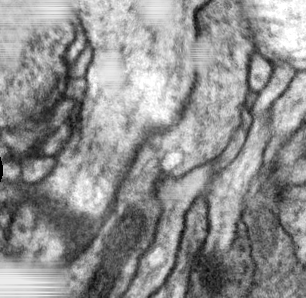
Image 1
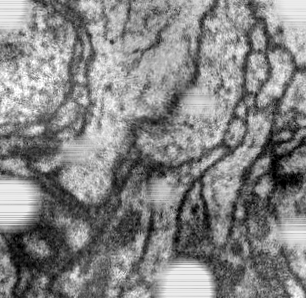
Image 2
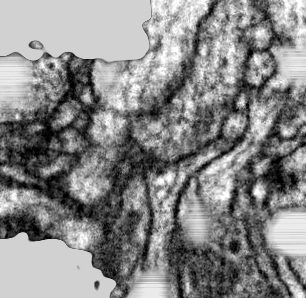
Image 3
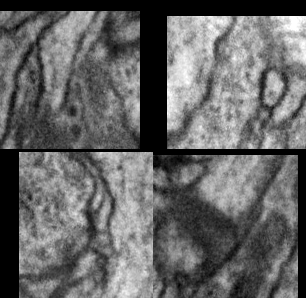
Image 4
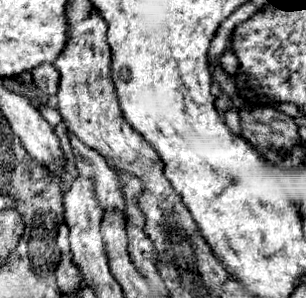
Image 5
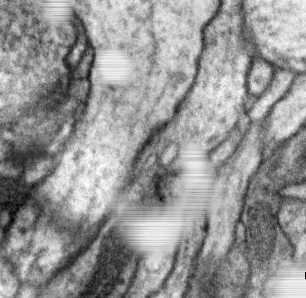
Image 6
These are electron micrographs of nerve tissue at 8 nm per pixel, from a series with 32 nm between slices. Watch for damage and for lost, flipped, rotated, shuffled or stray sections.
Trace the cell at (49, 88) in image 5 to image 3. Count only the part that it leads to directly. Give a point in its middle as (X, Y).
(260, 67)

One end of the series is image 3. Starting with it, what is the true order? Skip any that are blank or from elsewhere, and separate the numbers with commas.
3, 2, 4, 1, 6, 5

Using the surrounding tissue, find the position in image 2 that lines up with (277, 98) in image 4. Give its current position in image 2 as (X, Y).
(260, 84)

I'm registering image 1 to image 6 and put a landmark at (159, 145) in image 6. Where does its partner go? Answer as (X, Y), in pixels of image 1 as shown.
(161, 150)

